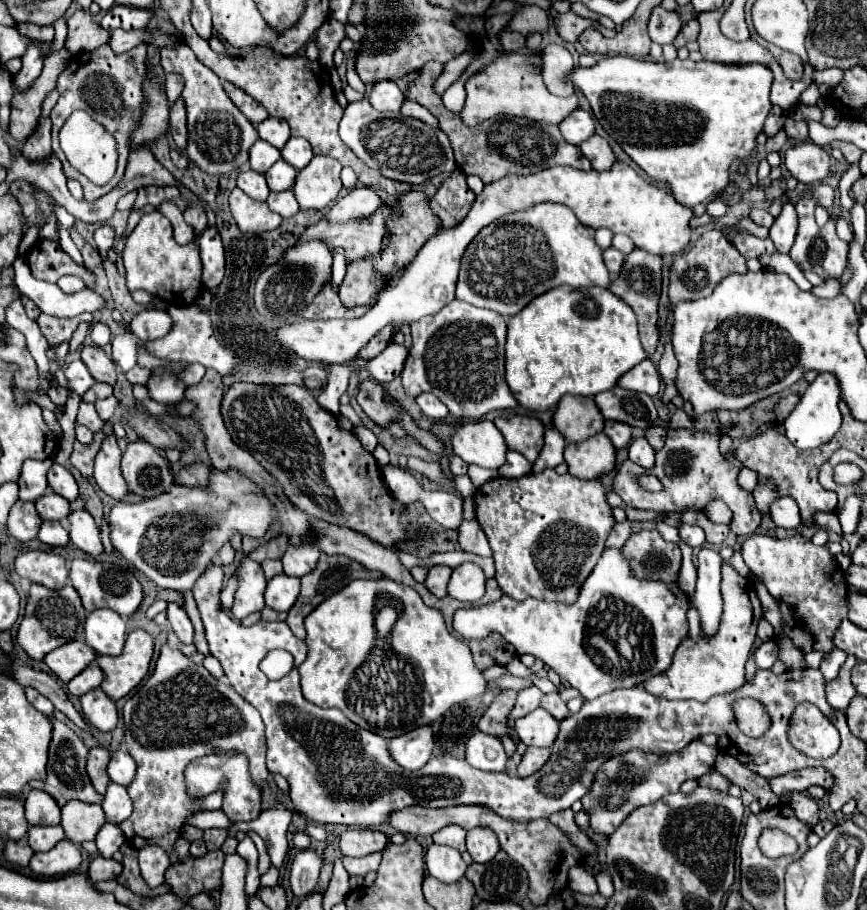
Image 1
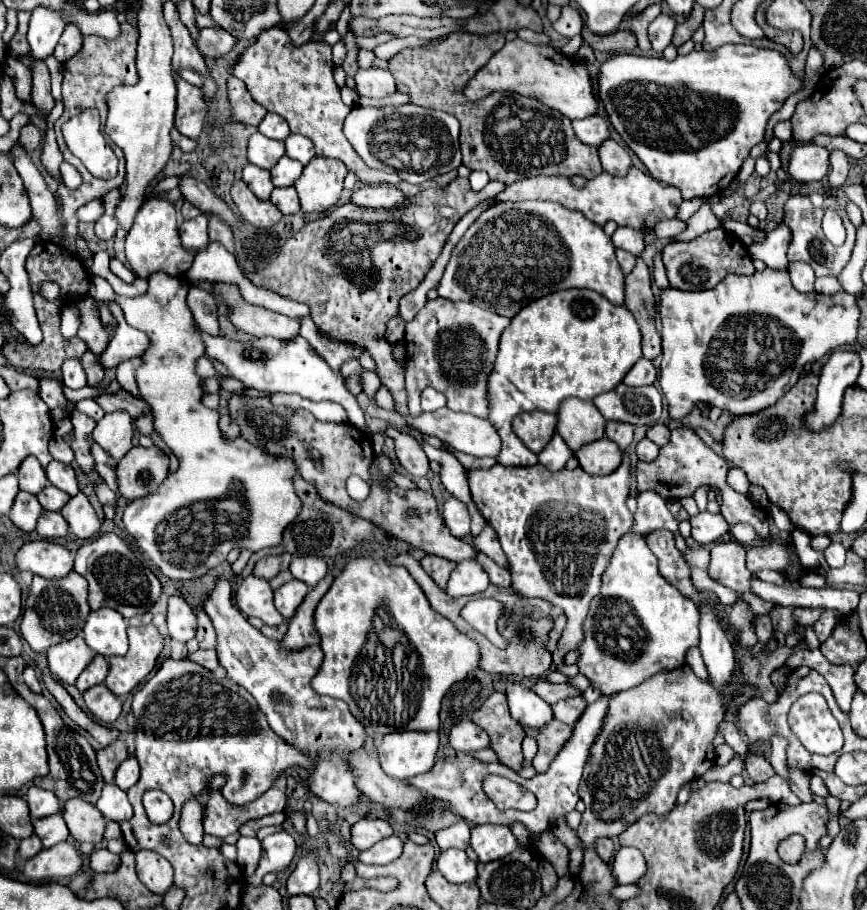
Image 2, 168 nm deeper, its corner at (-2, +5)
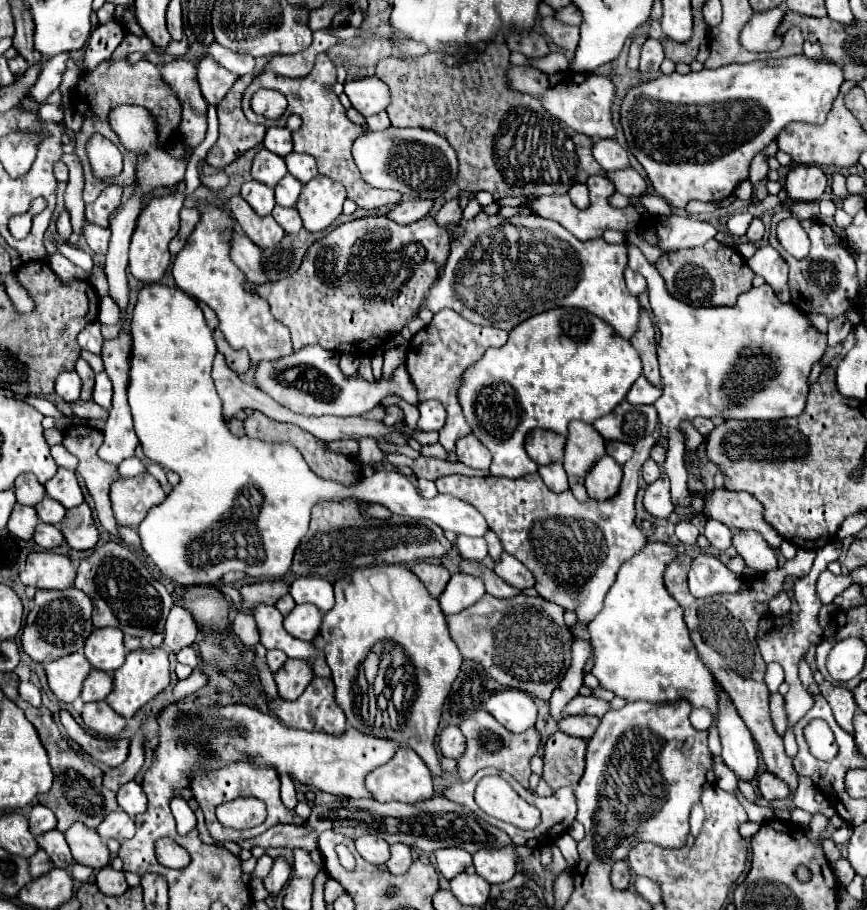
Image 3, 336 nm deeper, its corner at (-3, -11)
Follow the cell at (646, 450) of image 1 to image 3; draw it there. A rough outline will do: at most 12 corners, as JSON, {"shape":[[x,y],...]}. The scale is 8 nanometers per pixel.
{"shape":[[652,458],[642,466],[642,478],[652,484],[660,478],[660,466]]}

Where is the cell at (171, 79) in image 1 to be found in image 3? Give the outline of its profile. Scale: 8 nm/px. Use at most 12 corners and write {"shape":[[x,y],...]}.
{"shape":[[212,56],[198,64],[200,90],[218,104],[236,80]]}

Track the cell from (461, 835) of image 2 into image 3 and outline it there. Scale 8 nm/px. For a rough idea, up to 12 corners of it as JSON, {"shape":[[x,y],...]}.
{"shape":[[462,848],[436,852],[438,870],[446,880],[464,872],[472,856]]}

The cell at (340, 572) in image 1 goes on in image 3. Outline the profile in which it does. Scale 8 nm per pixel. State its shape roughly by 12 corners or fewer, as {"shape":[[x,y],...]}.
{"shape":[[286,660],[276,672],[278,694],[296,700],[314,674],[308,662]]}

